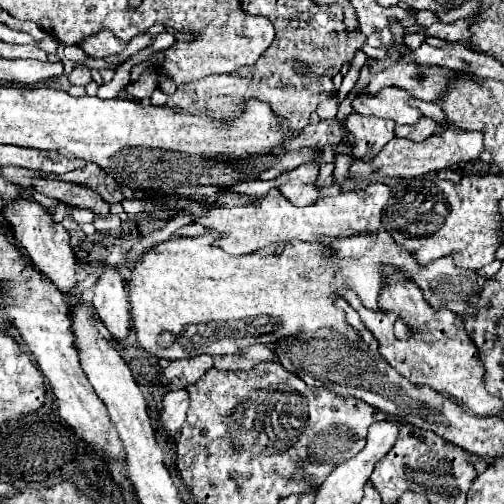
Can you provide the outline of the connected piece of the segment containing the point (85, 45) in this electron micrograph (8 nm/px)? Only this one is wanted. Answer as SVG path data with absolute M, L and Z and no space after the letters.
M101 30L97 34L93 34L87 42L83 40L79 44L91 58L107 58L113 54L119 54L125 50L125 42L121 42L119 38L115 38L109 30Z

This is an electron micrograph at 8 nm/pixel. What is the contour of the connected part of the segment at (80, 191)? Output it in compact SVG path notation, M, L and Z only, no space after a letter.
M43 176L31 178L33 186L31 190L37 190L49 198L55 198L63 204L77 206L77 208L89 208L95 214L109 214L109 204L97 194L93 188L85 184L75 184L75 182L65 182L65 180L49 180Z

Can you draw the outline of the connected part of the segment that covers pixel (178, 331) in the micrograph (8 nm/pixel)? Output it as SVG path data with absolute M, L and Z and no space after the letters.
M387 230L365 234L365 236L349 236L333 240L333 246L325 244L309 244L309 242L295 242L287 246L279 256L273 254L273 248L263 248L253 254L245 256L231 256L223 252L219 246L213 244L215 234L207 232L201 236L177 236L165 240L151 250L147 250L135 264L135 268L125 274L129 284L129 304L131 304L131 320L137 332L137 342L153 356L165 360L177 360L183 356L225 356L235 354L243 346L253 344L279 344L281 338L289 338L301 332L315 334L321 328L333 328L347 340L361 340L361 334L347 324L345 312L335 306L339 298L339 288L351 288L363 302L367 310L379 310L377 298L379 292L387 286L387 276L383 272L385 266L395 268L403 276L415 280L419 284L423 298L433 308L449 308L455 314L473 312L479 306L479 290L489 282L489 278L479 276L477 270L463 270L455 268L451 256L443 256L427 264L427 268L415 264L415 258L409 252L403 252L391 240Z

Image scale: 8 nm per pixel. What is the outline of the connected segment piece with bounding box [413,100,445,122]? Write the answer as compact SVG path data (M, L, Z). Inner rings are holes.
M415 100L413 104L421 110L423 116L429 116L429 118L433 118L433 120L437 120L437 122L445 120L445 114L443 114L443 110L439 108L437 102L421 102L421 100Z

